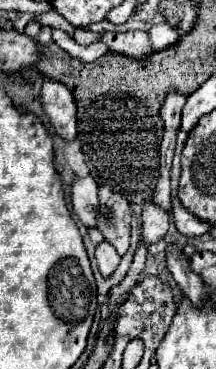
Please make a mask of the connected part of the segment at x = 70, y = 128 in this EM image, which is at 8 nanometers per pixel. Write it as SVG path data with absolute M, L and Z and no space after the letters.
M46 79L42 85L42 109L48 115L54 131L64 141L76 139L76 105L72 93L58 81Z

